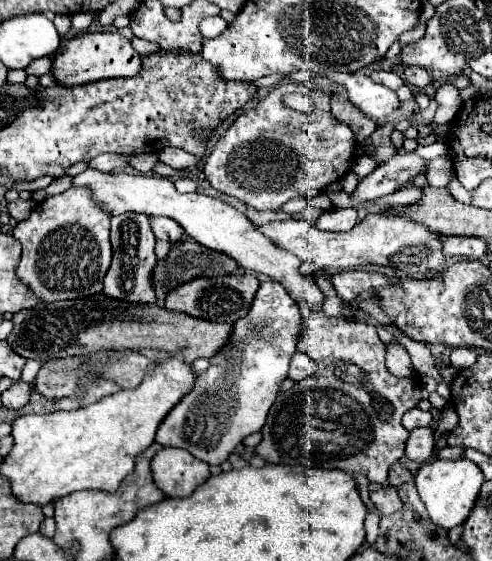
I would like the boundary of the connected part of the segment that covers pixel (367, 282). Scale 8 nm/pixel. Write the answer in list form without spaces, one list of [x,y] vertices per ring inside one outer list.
[[[359,269],[337,271],[331,277],[331,283],[333,283],[333,287],[343,303],[353,303],[365,291],[397,285],[395,279],[391,279],[387,275],[381,275],[375,271],[359,271]]]

